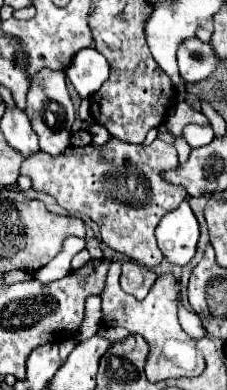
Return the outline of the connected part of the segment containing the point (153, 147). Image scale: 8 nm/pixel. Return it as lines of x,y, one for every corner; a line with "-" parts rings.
111,139
101,147
95,143
85,147
67,147
65,153
57,157
47,153
27,157
21,165
21,175
29,175
33,179
33,187
53,195
63,209
77,211
93,219
101,229
101,239
111,249
153,269
163,259
155,241
155,227
165,213
173,211
187,197
183,187
175,187
163,179
165,171
177,167
177,151
163,139
155,139
149,147

